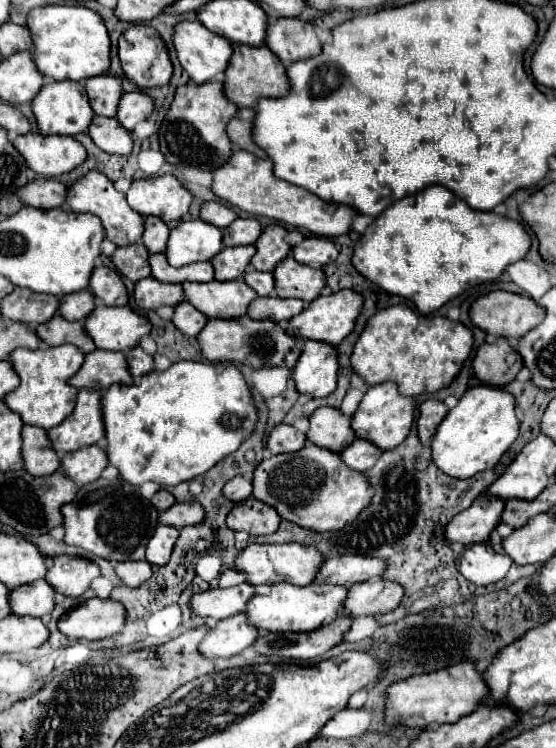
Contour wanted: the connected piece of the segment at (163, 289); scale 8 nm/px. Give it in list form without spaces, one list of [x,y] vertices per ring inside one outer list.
[[[146,277],[134,287],[136,305],[142,309],[158,309],[162,305],[178,305],[184,299],[182,285],[166,285],[154,281],[154,277]]]

